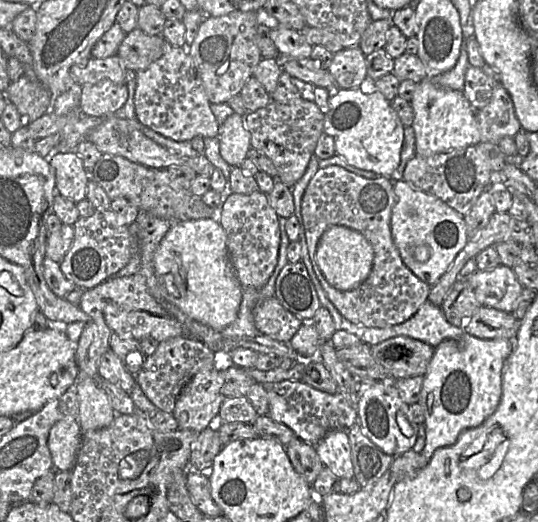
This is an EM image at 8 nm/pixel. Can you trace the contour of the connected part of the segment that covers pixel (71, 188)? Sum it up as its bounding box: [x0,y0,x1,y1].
[49,151,90,203]

